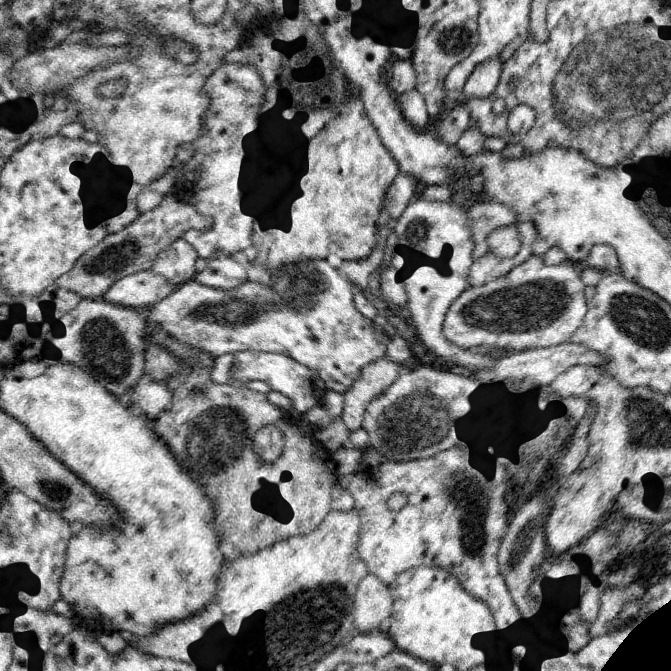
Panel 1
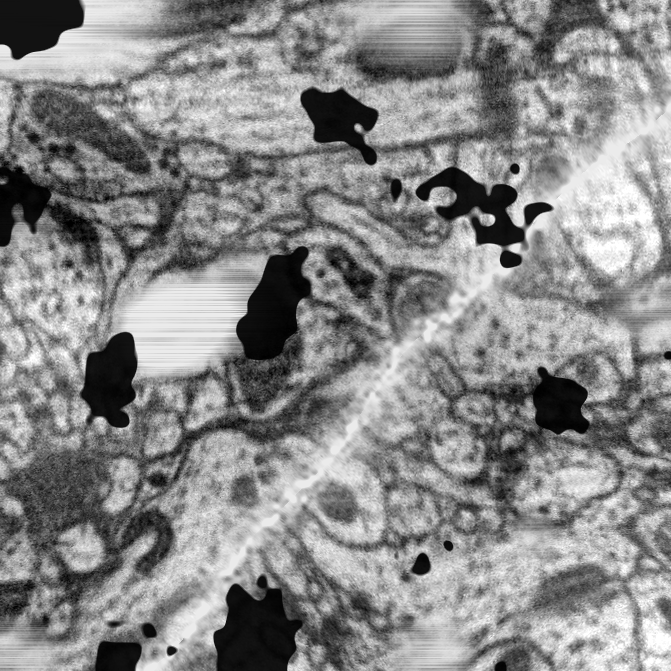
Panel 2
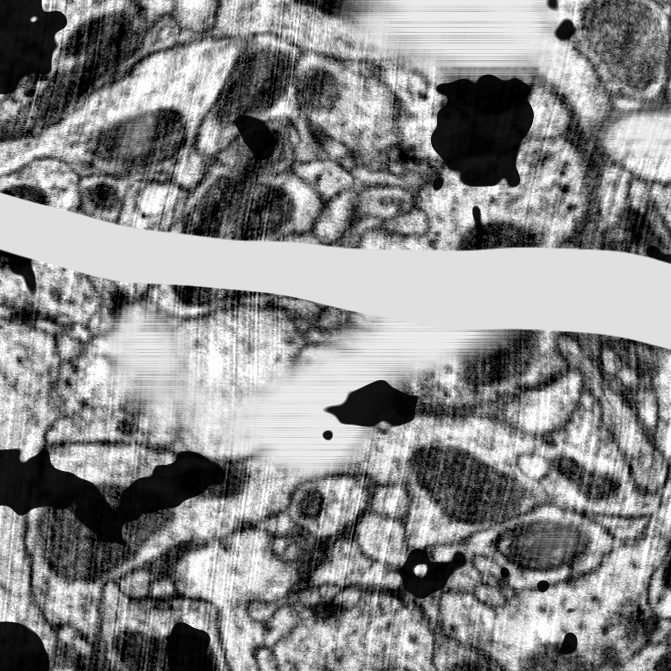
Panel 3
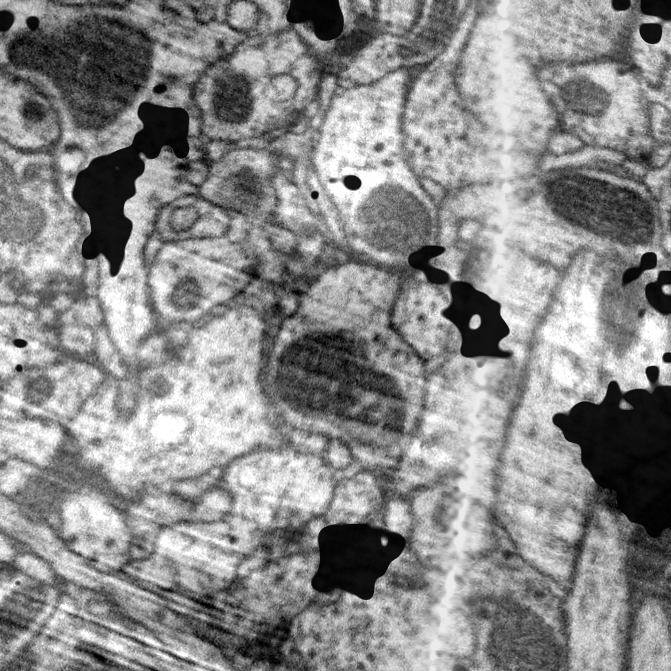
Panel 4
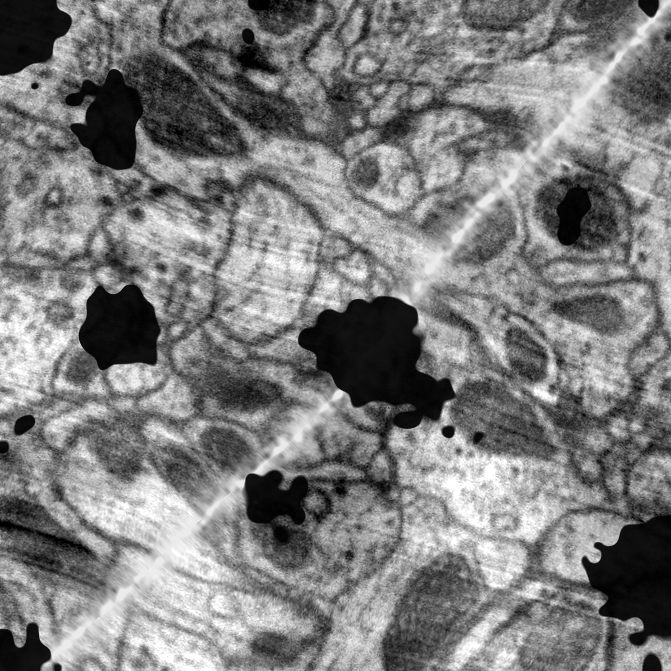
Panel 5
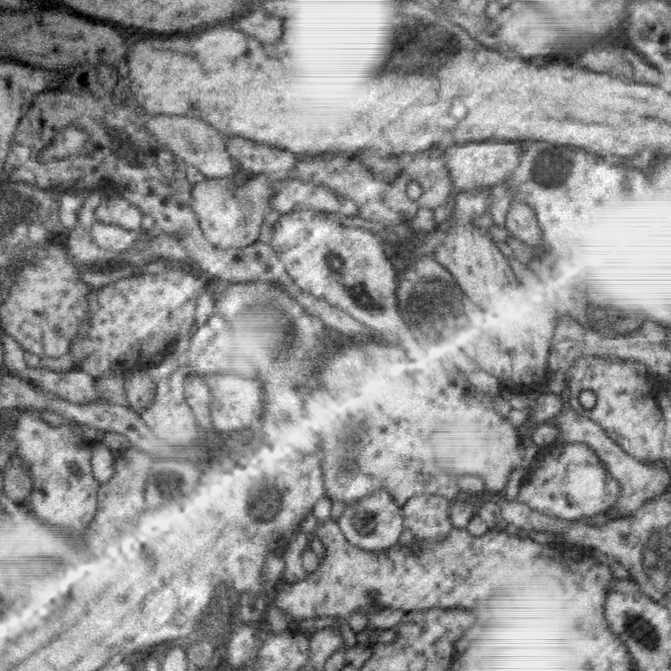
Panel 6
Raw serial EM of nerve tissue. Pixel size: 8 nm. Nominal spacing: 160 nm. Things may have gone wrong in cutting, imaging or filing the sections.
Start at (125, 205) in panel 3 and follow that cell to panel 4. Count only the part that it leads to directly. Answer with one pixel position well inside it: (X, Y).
(398, 521)

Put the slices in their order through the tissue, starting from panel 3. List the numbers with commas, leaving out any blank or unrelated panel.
3, 5, 1, 4, 2, 6

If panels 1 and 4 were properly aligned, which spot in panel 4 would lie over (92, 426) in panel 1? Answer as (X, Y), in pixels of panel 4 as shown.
(536, 491)

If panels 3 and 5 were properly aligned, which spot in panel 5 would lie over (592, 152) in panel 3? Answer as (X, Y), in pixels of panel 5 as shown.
(546, 532)

